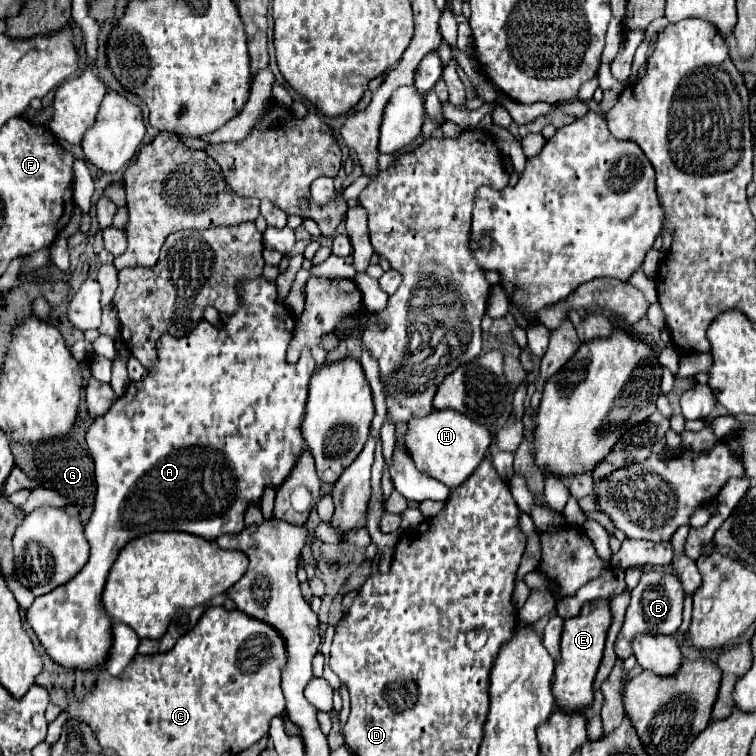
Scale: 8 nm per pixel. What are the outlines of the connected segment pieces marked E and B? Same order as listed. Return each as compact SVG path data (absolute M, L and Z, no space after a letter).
M608 600L586 602L578 616L568 618L562 630L562 658L556 662L552 692L556 706L564 712L586 712L594 700L594 678L602 660L608 624L612 622Z
M646 570L646 574L640 578L638 586L632 590L632 600L626 610L626 620L624 620L624 626L616 640L618 658L628 658L632 654L632 642L638 634L674 636L682 622L682 602L684 602L684 590L674 574Z

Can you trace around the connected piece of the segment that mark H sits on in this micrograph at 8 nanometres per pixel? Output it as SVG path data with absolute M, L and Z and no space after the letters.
M452 410L432 412L432 416L424 416L424 420L412 420L412 424L408 424L406 434L406 446L418 470L440 480L450 490L458 488L460 484L464 484L464 480L468 480L468 476L472 476L472 472L486 458L490 444L490 428L476 424L468 416Z

